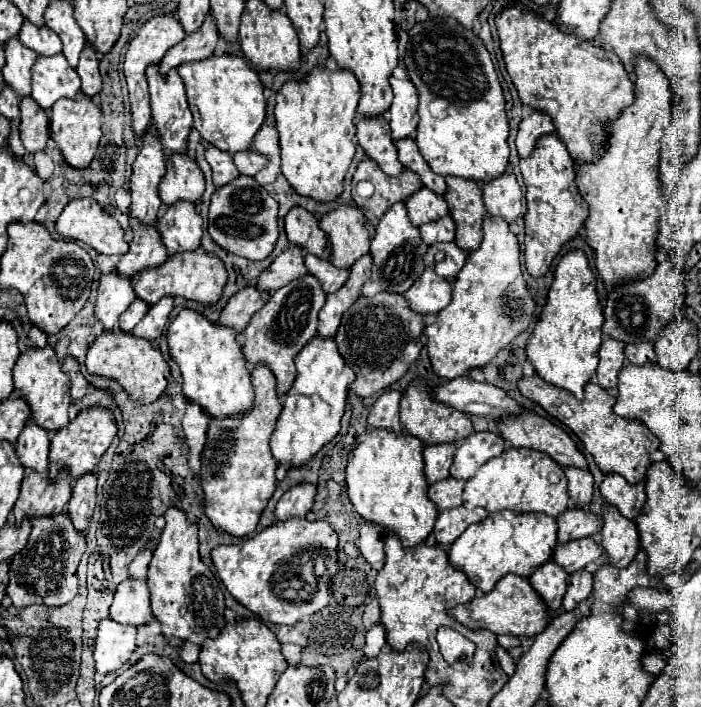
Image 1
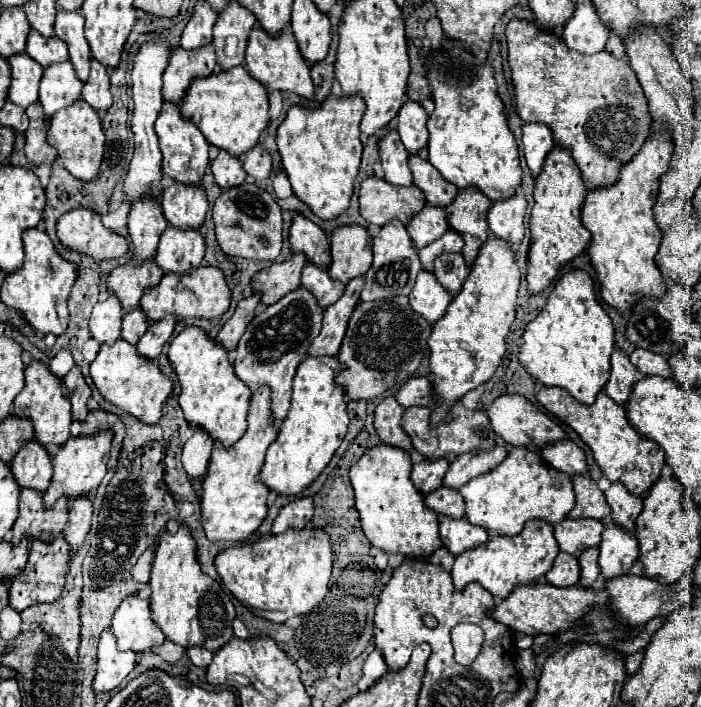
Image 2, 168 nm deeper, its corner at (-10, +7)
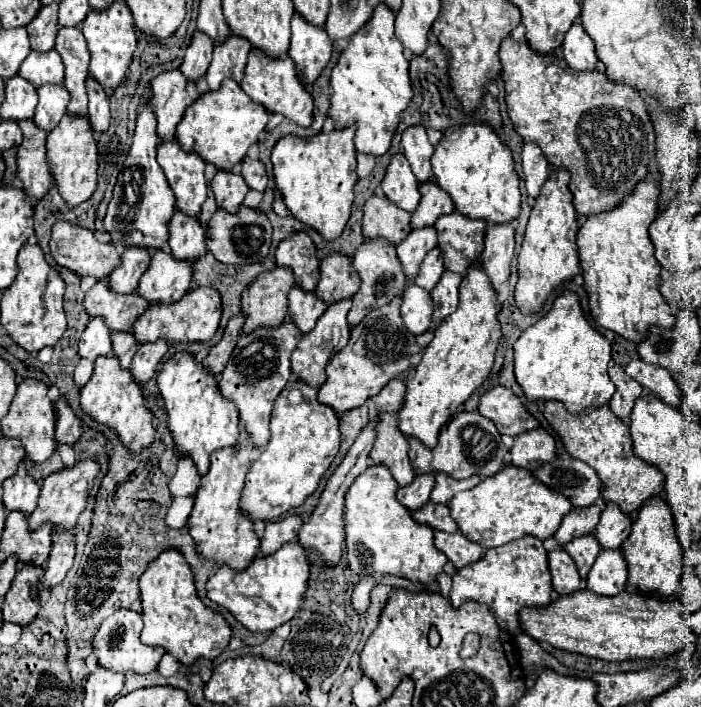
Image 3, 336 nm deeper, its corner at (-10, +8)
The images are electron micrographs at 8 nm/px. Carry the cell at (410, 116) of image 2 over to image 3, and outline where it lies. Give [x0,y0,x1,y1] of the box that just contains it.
[402,126,434,184]

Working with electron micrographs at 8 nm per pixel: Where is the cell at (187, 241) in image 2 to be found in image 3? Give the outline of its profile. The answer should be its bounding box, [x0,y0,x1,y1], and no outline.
[138,250,192,304]

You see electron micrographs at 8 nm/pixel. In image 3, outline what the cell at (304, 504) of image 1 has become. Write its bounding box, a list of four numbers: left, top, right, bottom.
[260,516,302,556]

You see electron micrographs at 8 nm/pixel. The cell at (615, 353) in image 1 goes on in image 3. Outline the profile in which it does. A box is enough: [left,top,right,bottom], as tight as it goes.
[608,364,642,420]

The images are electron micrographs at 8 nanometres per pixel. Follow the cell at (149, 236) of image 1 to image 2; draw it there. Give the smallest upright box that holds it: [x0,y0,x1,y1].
[108,257,164,311]

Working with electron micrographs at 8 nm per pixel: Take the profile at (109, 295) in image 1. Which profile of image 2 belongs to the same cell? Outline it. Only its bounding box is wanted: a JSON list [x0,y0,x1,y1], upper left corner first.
[90,295,122,343]

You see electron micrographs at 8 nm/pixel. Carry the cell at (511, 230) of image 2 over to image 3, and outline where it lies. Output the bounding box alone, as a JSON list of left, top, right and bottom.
[480,222,514,292]

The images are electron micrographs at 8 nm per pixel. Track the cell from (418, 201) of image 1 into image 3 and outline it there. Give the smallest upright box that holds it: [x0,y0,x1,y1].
[396,228,438,286]

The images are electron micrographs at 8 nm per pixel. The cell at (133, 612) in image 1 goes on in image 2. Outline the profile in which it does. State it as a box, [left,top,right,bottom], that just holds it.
[110,595,164,651]

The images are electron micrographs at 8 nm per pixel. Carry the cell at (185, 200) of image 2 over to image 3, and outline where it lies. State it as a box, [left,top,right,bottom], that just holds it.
[170,210,206,262]

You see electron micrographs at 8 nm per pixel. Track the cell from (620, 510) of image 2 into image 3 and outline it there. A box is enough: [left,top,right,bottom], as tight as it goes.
[596,506,632,550]

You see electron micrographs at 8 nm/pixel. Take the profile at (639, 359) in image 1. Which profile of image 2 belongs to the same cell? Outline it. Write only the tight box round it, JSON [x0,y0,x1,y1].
[630,349,672,377]

